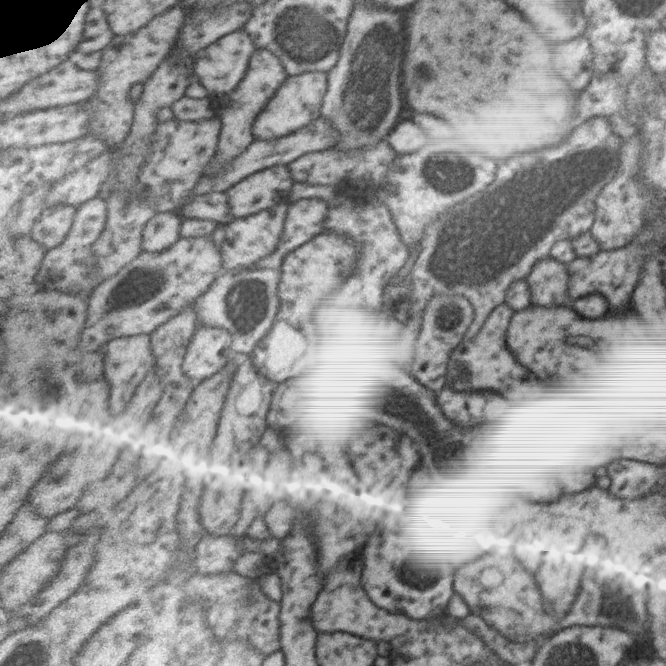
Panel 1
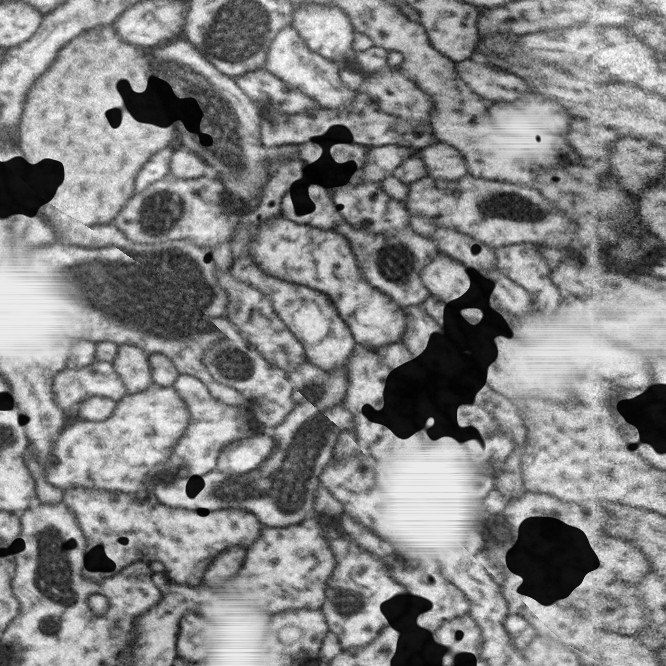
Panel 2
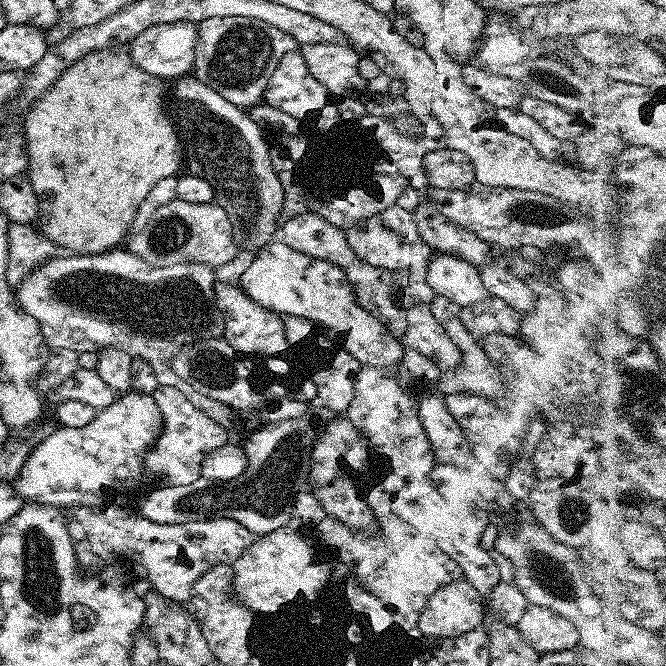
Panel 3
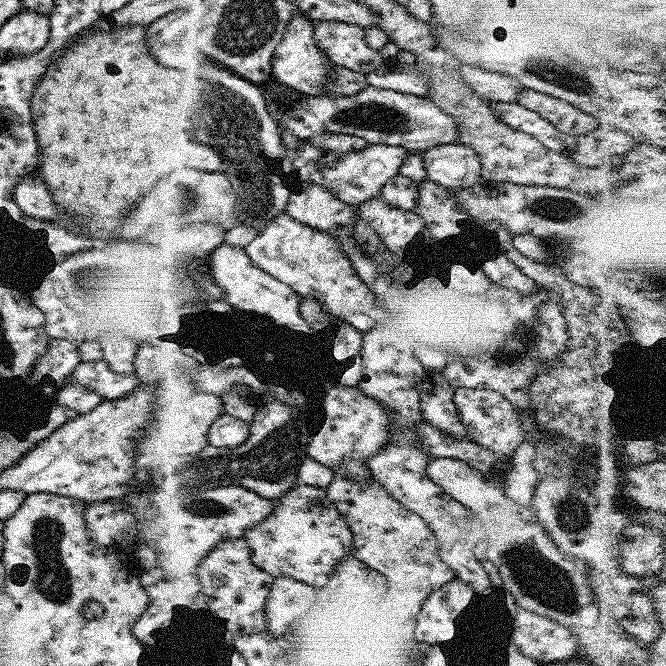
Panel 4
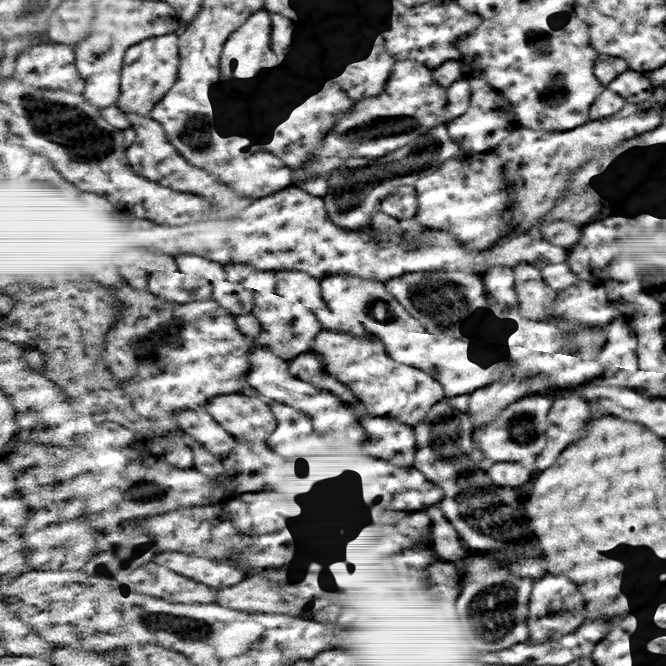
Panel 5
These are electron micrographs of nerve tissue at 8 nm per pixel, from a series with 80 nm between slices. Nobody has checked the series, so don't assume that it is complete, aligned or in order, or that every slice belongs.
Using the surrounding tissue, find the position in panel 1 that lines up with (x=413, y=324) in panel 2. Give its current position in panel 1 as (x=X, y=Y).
(x=256, y=371)

